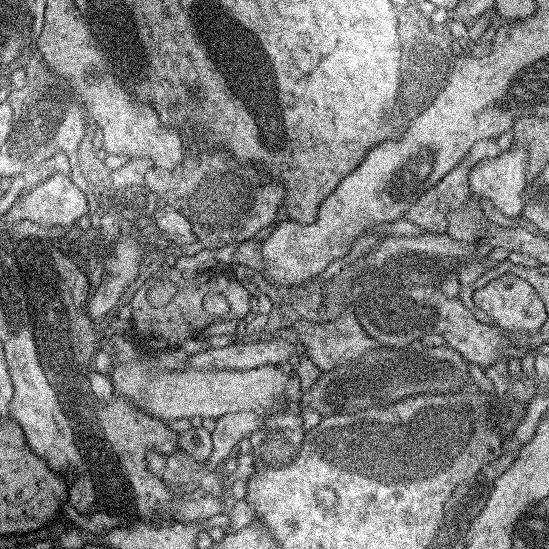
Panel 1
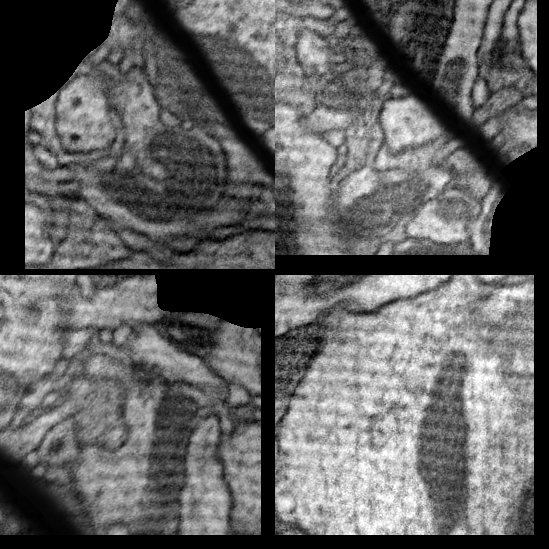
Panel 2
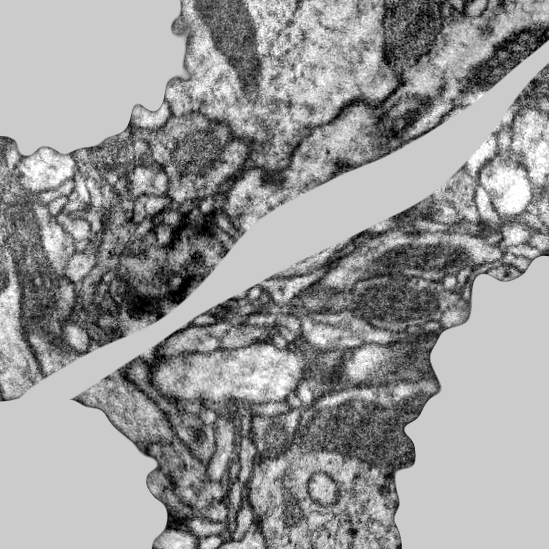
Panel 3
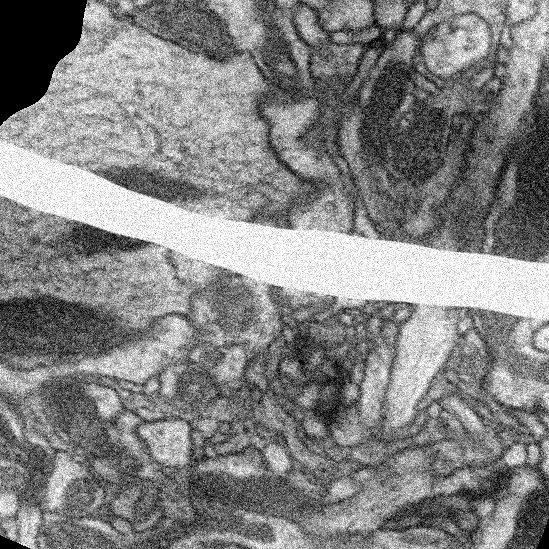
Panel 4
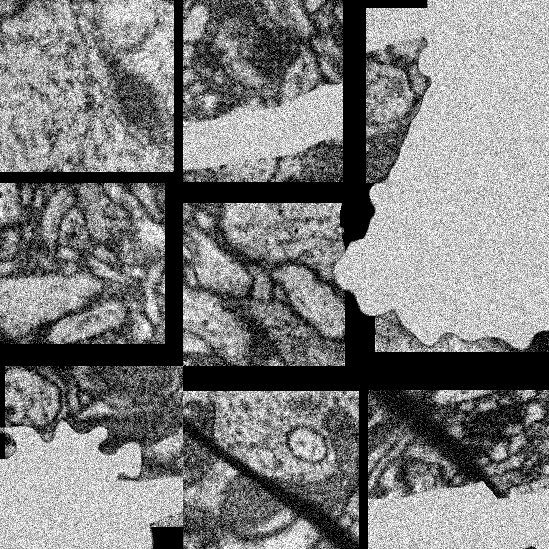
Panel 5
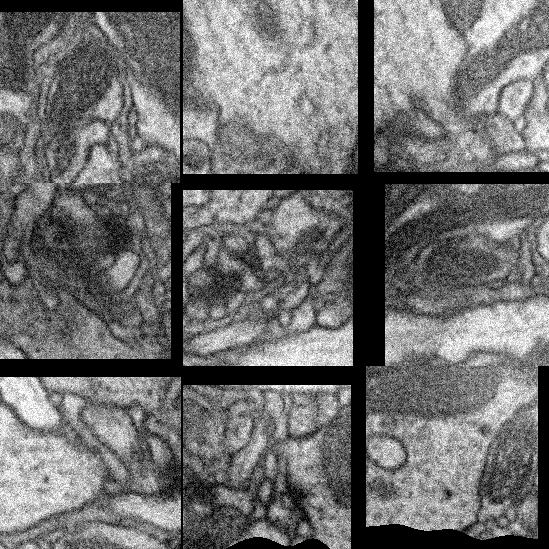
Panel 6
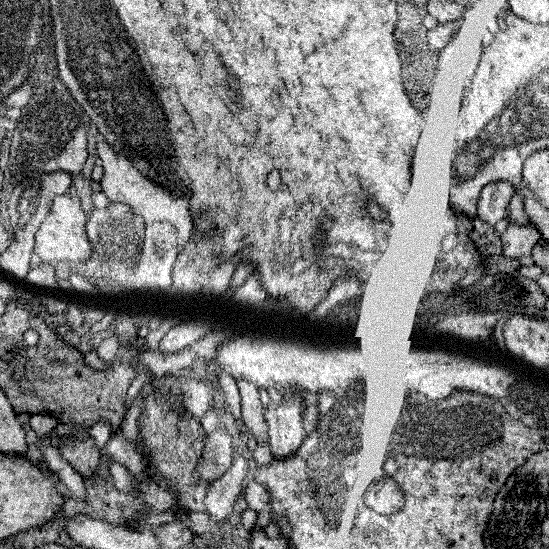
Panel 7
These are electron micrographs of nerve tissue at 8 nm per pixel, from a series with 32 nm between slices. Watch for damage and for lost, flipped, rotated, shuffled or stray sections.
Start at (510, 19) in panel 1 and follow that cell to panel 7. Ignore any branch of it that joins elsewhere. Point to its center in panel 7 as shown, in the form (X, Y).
(529, 1)

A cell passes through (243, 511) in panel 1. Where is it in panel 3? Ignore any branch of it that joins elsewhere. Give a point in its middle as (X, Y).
(245, 520)

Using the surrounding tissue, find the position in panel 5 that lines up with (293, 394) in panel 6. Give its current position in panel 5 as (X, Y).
(18, 273)

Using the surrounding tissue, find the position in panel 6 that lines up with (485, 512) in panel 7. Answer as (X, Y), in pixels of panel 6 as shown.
(478, 464)

